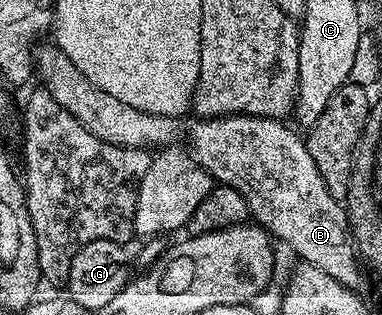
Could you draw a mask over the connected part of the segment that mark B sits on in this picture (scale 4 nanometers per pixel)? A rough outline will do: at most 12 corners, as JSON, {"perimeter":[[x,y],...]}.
{"perimeter":[[275,117],[196,119],[192,159],[303,264],[359,290],[347,211]]}

